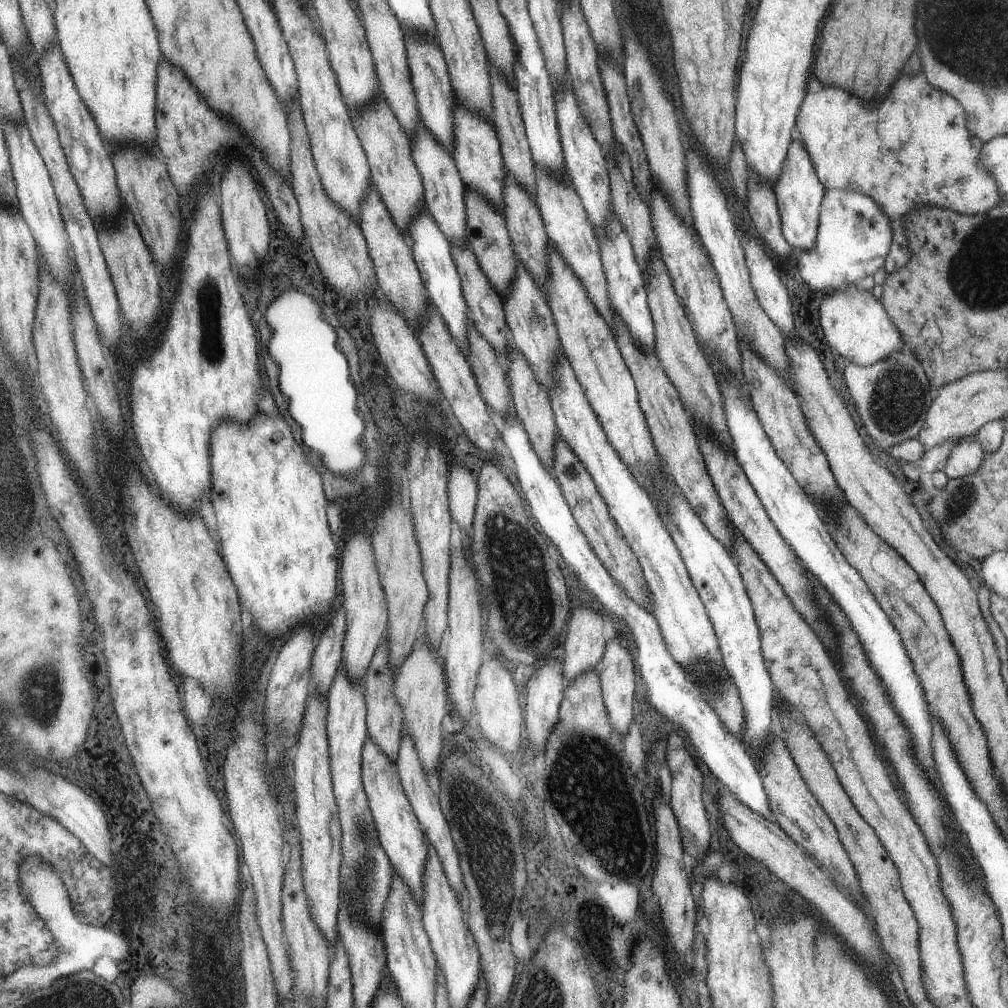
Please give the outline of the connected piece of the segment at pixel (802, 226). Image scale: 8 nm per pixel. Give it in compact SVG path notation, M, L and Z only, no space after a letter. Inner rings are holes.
M798 138L790 142L789 154L786 154L785 166L781 178L773 184L784 238L793 248L808 252L816 246L817 231L820 226L821 203L825 198L825 185L818 178L816 167L810 158L806 146Z

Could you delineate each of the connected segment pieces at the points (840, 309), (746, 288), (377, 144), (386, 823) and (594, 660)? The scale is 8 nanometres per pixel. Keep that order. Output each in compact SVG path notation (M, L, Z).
M848 284L842 290L824 294L824 304L820 306L820 326L826 340L832 348L836 348L846 362L860 366L870 366L875 362L888 358L892 352L905 348L901 331L897 323L886 314L884 303L877 299L871 290L858 290L855 284Z
M690 152L686 160L686 172L688 172L688 194L690 195L690 210L694 216L694 228L704 247L709 252L713 262L714 270L717 271L718 278L721 280L721 287L725 294L726 302L736 320L737 330L742 334L742 342L750 344L748 348L758 354L772 370L778 372L778 376L790 386L792 386L792 362L786 354L785 335L774 324L771 316L764 312L764 308L756 300L756 292L750 282L750 270L746 266L746 254L742 248L742 242L738 238L732 210L728 208L728 202L724 194L720 192L718 182L714 176L708 172L708 168L702 164L698 156Z
M384 100L368 106L362 112L354 112L354 122L357 123L357 133L368 155L372 183L378 188L382 202L389 208L398 228L408 231L408 228L412 226L414 216L418 216L424 210L426 203L424 180L413 158L413 147L409 135L398 122L397 115L390 110L388 102Z
M366 738L362 750L362 782L365 785L366 796L369 799L370 810L377 828L380 846L389 855L393 869L404 884L410 888L414 900L422 905L424 900L424 878L429 846L426 846L426 836L414 814L412 803L405 794L401 784L397 762L392 762L370 738Z
M582 604L576 608L568 631L564 648L564 679L566 682L576 680L584 672L590 672L598 667L602 656L605 654L604 646L604 616L598 616L600 610L596 610L595 605Z

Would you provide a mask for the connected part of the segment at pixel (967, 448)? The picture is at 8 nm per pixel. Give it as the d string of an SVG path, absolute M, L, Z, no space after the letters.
M964 440L960 442L954 452L950 454L943 470L949 479L964 478L970 474L976 474L978 468L984 464L985 452L980 446L979 440Z

